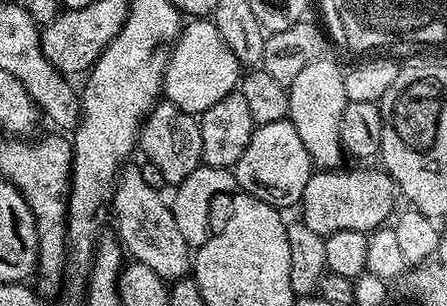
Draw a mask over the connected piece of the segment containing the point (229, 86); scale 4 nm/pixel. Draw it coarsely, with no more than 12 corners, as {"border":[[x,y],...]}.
{"border":[[191,20],[171,47],[166,101],[202,116],[236,93],[237,56],[214,21]]}

